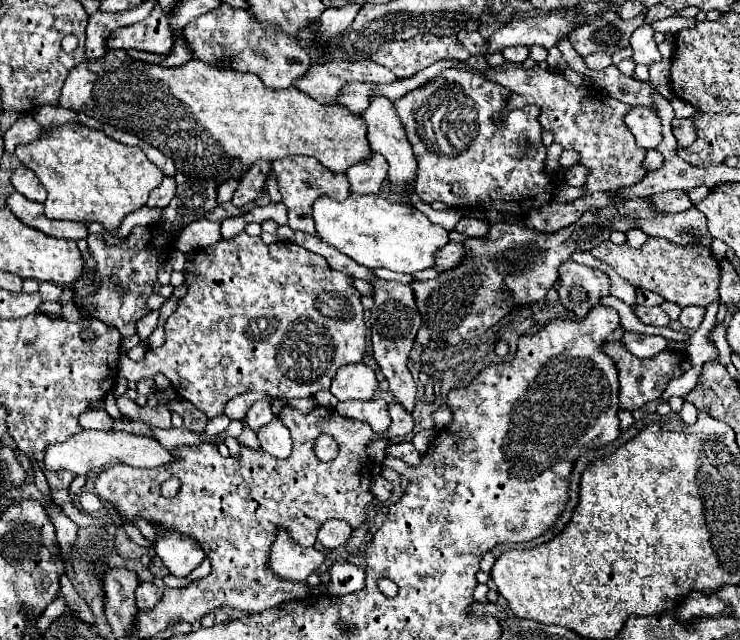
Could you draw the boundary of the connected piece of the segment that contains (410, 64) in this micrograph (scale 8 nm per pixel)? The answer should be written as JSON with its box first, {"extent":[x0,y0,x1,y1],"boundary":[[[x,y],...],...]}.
{"extent":[372,35,470,79],"boundary":[[[422,35],[408,41],[390,41],[372,53],[372,61],[388,67],[398,79],[412,77],[420,69],[426,69],[440,59],[468,61],[470,53],[456,37],[436,35]]]}

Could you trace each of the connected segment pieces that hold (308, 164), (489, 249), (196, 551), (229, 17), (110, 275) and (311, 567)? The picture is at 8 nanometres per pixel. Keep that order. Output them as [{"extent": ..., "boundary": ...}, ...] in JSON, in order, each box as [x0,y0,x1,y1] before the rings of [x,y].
[{"extent":[270,157,348,237],"boundary":[[[288,157],[272,163],[270,175],[278,181],[278,191],[282,195],[282,203],[288,209],[288,227],[294,231],[304,231],[312,237],[316,237],[316,227],[312,219],[312,205],[318,197],[330,197],[336,201],[348,199],[348,179],[344,173],[332,173],[330,169],[324,169],[320,161],[312,157]]]},{"extent":[410,197,712,351],"boundary":[[[648,197],[616,199],[612,205],[586,211],[576,223],[548,237],[534,229],[524,229],[522,223],[490,225],[484,239],[468,239],[468,253],[474,253],[474,261],[464,261],[460,269],[450,269],[438,279],[410,283],[416,293],[416,305],[422,313],[422,329],[416,335],[416,343],[422,349],[442,351],[442,343],[456,347],[486,333],[508,313],[508,301],[500,301],[500,289],[504,289],[504,285],[512,285],[512,301],[538,303],[556,283],[560,263],[570,259],[574,251],[590,251],[602,241],[608,241],[612,231],[626,233],[630,229],[642,229],[648,237],[664,237],[684,247],[696,245],[710,249],[712,243],[706,217],[696,207],[682,213],[664,213],[656,211]]]},{"extent":[154,525,206,577],"boundary":[[[160,525],[156,527],[158,527],[158,541],[154,547],[156,555],[164,561],[170,575],[188,577],[206,557],[202,547],[188,535],[164,529]]]},{"extent":[182,3,310,89],"boundary":[[[226,3],[188,23],[182,31],[182,37],[192,47],[196,59],[220,69],[254,73],[270,89],[292,87],[294,81],[302,77],[310,67],[310,57],[298,41],[292,41],[274,29],[260,29],[260,25],[256,25],[256,19],[248,17],[246,9],[234,9]]]},{"extent":[74,225,172,337],"boundary":[[[142,225],[134,227],[128,241],[116,247],[106,245],[102,235],[88,235],[88,249],[94,261],[98,263],[96,279],[94,279],[94,285],[98,285],[98,291],[96,295],[86,297],[82,301],[76,301],[74,297],[76,307],[82,311],[88,303],[92,303],[94,317],[104,321],[108,329],[118,329],[122,337],[134,335],[136,321],[150,313],[150,309],[146,307],[146,299],[154,293],[154,285],[158,283],[158,269],[168,259],[172,249],[162,245],[164,245],[162,235],[154,227],[142,227]]]},{"extent":[270,529,330,581],"boundary":[[[280,529],[276,543],[272,545],[270,565],[278,577],[304,581],[310,573],[318,571],[318,567],[324,563],[328,553],[330,553],[328,549],[322,549],[322,551],[316,551],[314,547],[304,549],[288,541],[288,535],[284,533],[284,529]]]}]

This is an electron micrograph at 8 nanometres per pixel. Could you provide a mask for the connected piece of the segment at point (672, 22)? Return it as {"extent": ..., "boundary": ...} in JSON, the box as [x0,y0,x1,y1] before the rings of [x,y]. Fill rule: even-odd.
{"extent":[652,17,696,33],"boundary":[[[667,17],[662,21],[656,21],[656,25],[652,25],[654,31],[662,31],[662,33],[678,33],[682,29],[690,29],[696,25],[696,19],[686,19],[686,17]]]}

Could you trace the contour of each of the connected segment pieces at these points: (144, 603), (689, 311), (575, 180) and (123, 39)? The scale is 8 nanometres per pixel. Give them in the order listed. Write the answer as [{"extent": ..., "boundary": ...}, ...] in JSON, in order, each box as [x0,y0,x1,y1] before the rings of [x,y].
[{"extent":[136,583,162,611],"boundary":[[[142,583],[140,589],[136,589],[136,605],[140,611],[150,611],[154,609],[154,605],[160,601],[162,593],[158,587],[154,587],[152,583]]]},{"extent":[680,307,706,329],"boundary":[[[682,307],[682,313],[680,313],[680,323],[686,327],[686,329],[698,329],[700,323],[704,321],[704,313],[706,309],[704,307]]]},{"extent":[562,165,588,187],"boundary":[[[572,165],[568,169],[562,171],[562,181],[572,185],[572,187],[582,187],[584,181],[586,181],[586,175],[588,175],[588,169],[582,167],[582,165]]]},{"extent":[108,3,174,55],"boundary":[[[160,3],[154,5],[152,13],[144,21],[118,29],[112,37],[108,37],[110,49],[138,49],[156,55],[168,55],[172,45],[174,37],[168,33],[168,21],[160,9]]]}]

